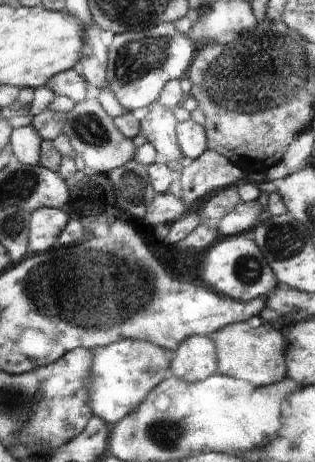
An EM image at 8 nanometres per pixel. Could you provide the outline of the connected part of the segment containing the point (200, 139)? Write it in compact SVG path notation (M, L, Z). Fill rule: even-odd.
M193 119L177 123L176 139L186 161L197 160L208 149L207 131Z

